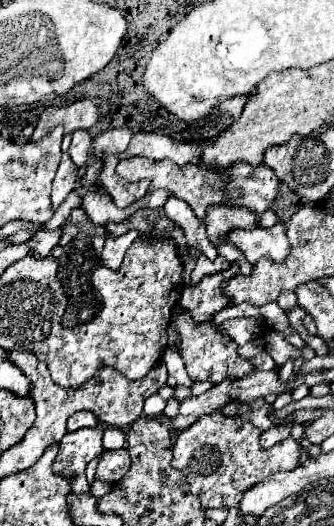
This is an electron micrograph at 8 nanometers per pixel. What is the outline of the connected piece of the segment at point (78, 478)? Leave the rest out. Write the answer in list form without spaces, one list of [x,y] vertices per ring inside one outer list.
[[[96,424],[94,428],[80,428],[76,432],[68,432],[60,440],[60,450],[54,460],[56,474],[62,474],[70,480],[74,494],[86,494],[90,484],[84,476],[86,464],[100,452],[102,448],[102,432],[104,426]]]

